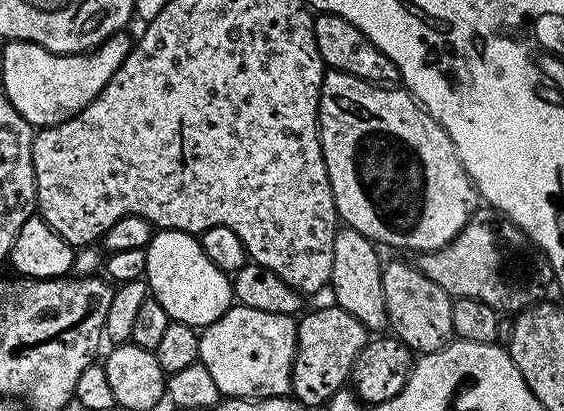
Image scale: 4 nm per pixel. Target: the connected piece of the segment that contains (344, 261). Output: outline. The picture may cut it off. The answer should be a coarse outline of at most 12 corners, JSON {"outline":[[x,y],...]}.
{"outline":[[360,232],[332,244],[333,301],[368,332],[389,327],[383,259]]}

